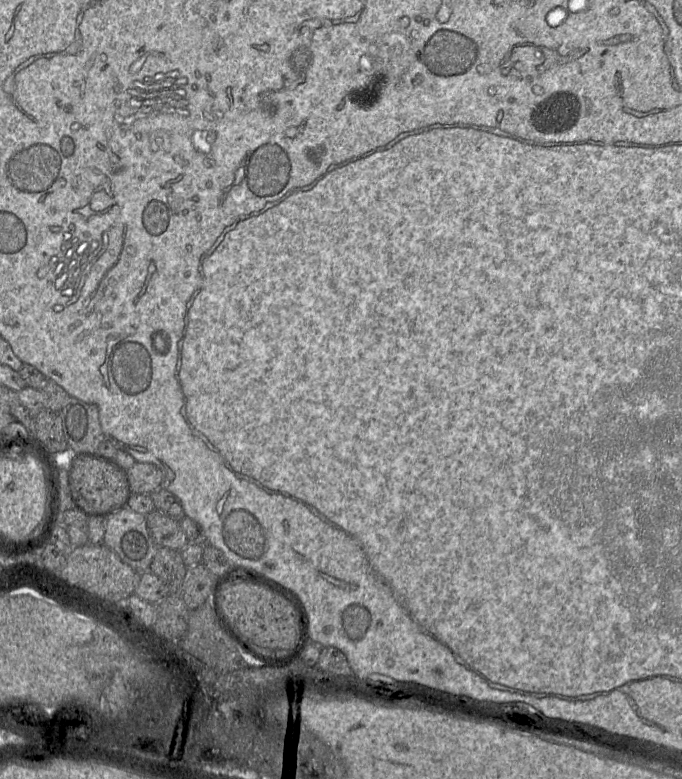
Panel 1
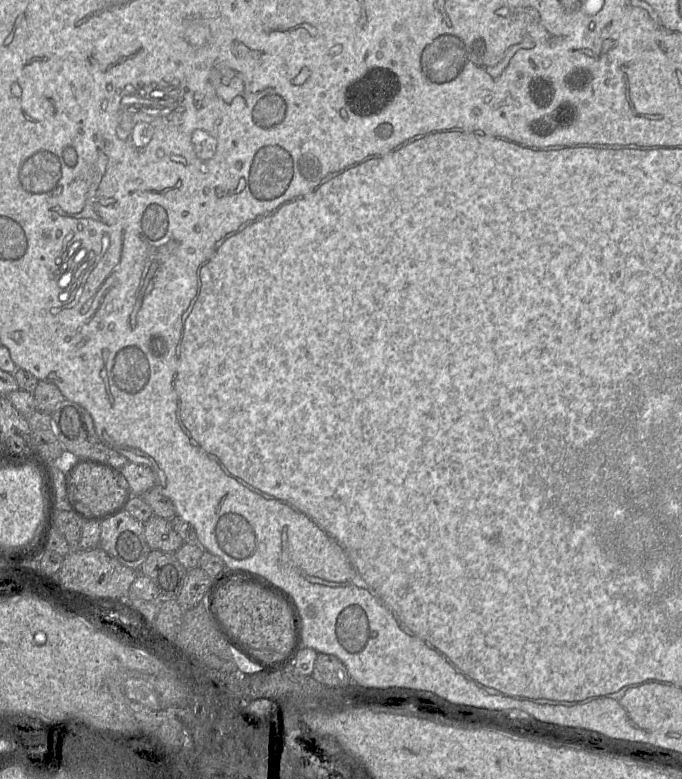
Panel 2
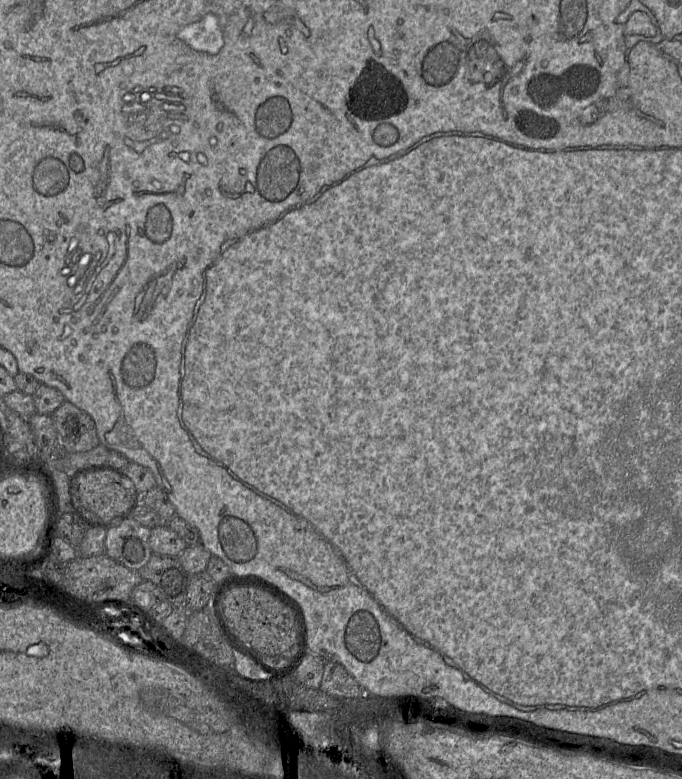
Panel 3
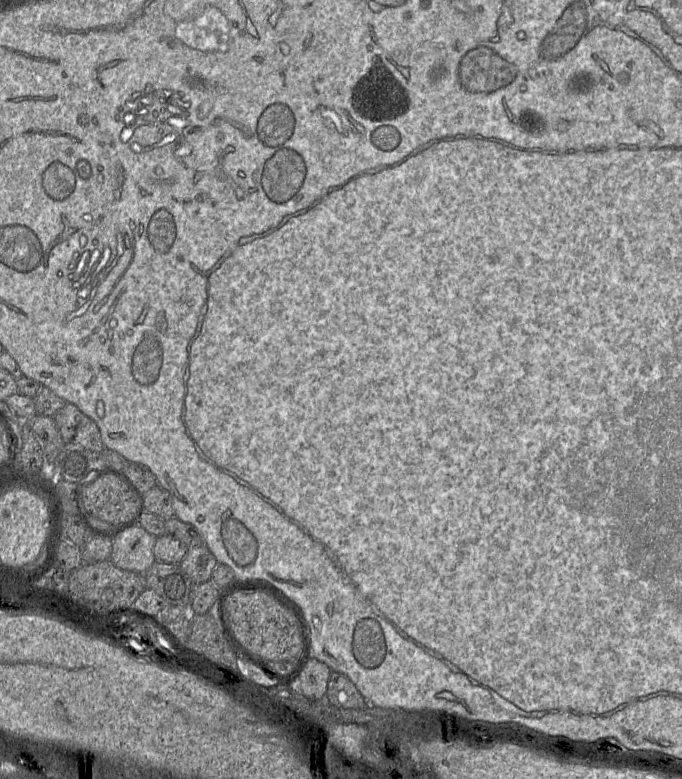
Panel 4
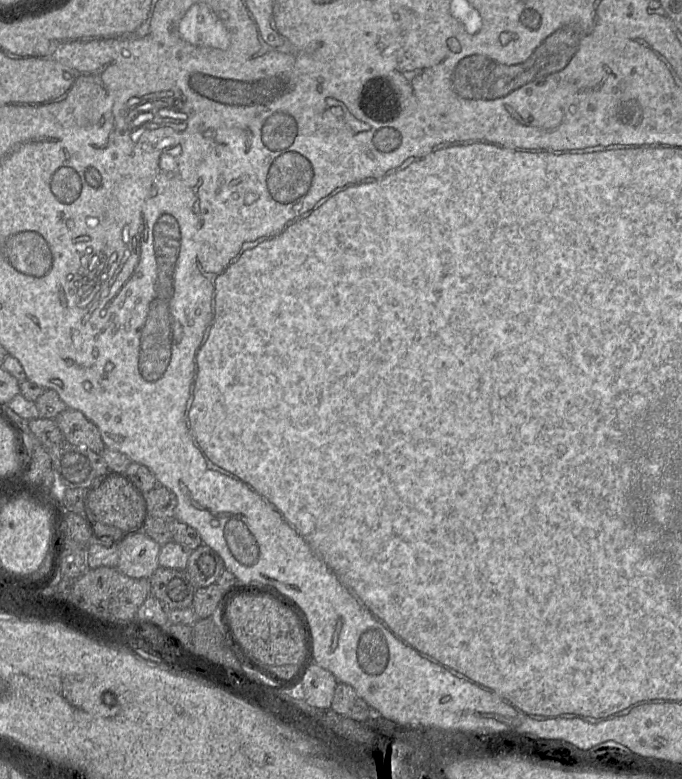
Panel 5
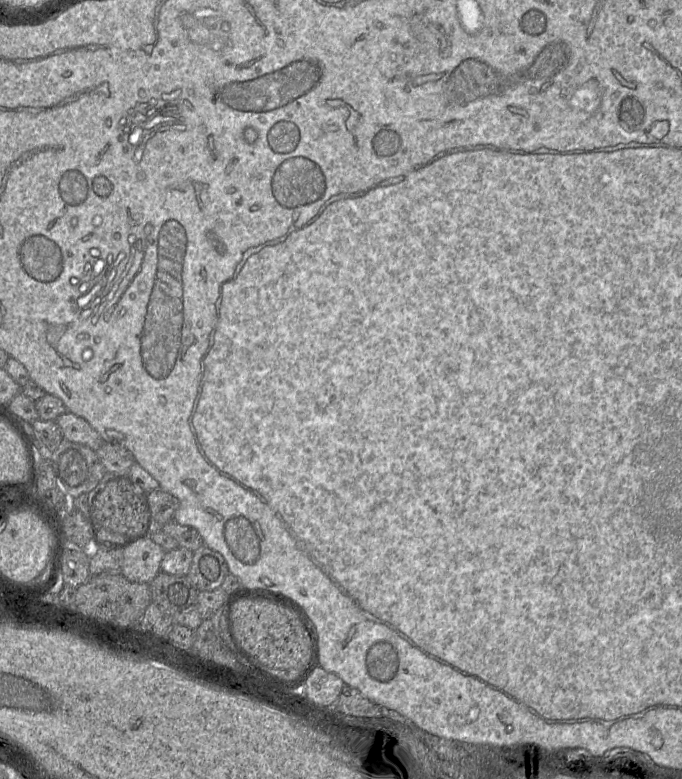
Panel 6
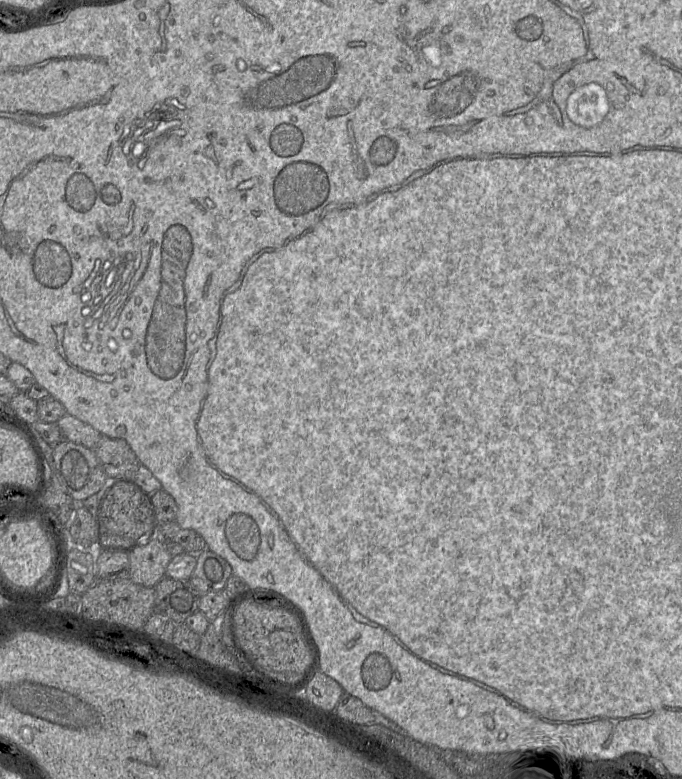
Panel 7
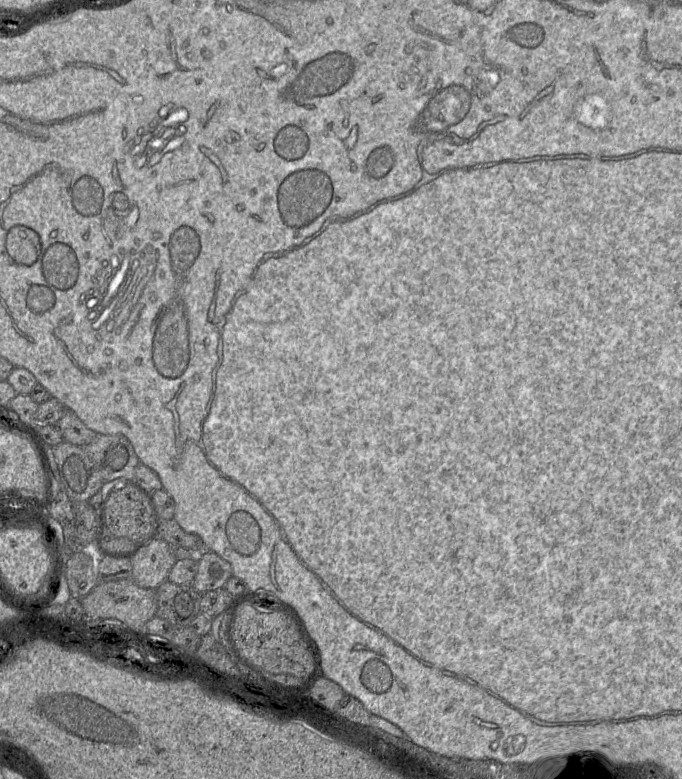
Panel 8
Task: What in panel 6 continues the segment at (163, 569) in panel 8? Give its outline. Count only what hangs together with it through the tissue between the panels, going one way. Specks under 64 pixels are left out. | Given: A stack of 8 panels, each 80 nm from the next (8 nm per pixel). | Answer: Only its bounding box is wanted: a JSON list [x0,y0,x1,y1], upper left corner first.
[120,536,166,583]

